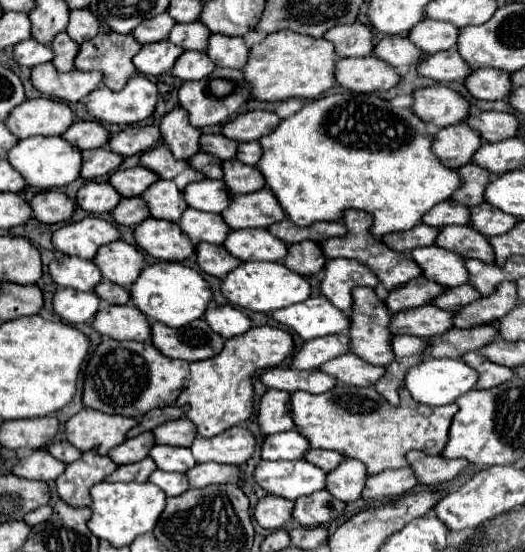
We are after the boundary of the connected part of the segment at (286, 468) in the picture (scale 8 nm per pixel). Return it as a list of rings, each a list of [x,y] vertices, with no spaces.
[[[305,459],[259,461],[253,471],[253,479],[268,494],[291,501],[325,487],[325,471]]]

